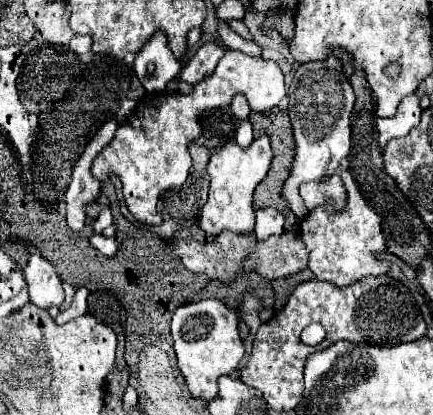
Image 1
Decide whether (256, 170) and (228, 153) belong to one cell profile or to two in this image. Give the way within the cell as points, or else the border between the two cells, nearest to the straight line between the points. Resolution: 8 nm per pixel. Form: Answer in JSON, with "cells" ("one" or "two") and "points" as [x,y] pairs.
{"cells":"one","points":[[238,170]]}

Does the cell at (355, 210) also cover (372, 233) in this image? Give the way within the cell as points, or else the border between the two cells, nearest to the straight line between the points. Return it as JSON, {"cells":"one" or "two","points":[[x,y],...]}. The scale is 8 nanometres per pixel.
{"cells":"one","points":[[363,227]]}

